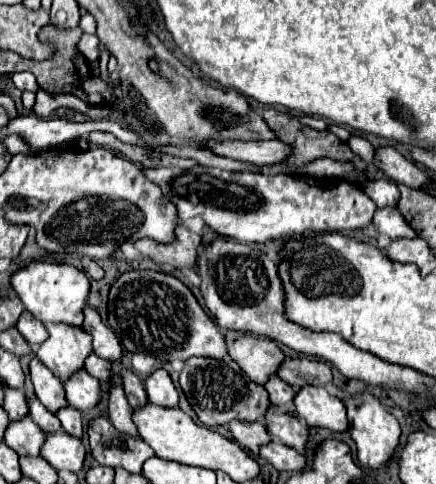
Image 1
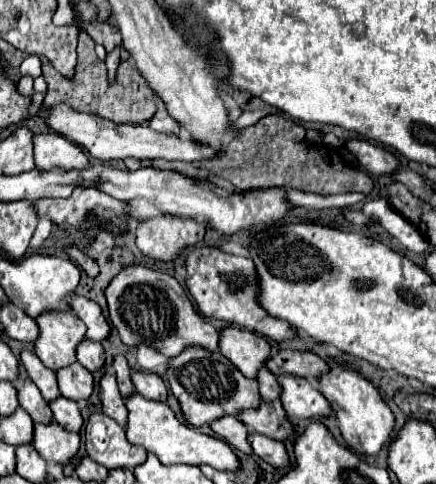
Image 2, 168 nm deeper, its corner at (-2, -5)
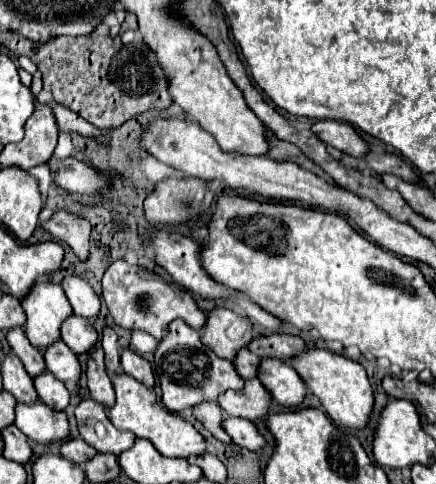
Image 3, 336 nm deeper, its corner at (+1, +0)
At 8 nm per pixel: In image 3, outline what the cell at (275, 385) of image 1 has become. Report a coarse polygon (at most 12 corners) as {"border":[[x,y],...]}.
{"border":[[248,348],[236,352],[232,362],[244,378],[256,378],[260,358]]}

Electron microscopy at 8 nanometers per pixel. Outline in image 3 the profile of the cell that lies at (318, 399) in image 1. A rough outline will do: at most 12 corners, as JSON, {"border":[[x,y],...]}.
{"border":[[260,360],[260,382],[282,406],[298,406],[306,386],[282,360]]}

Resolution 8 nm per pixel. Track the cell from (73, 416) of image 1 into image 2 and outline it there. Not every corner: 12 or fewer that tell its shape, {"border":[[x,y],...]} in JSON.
{"border":[[57,397],[49,403],[55,423],[79,433],[83,417],[75,401]]}

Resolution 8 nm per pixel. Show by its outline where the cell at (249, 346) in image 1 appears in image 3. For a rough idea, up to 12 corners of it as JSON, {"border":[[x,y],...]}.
{"border":[[212,308],[200,338],[226,360],[250,344],[252,322]]}

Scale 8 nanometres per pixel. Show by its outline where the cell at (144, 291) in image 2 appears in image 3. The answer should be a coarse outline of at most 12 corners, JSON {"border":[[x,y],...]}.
{"border":[[108,266],[102,296],[114,322],[156,340],[182,318],[202,330],[192,294],[158,274]]}

